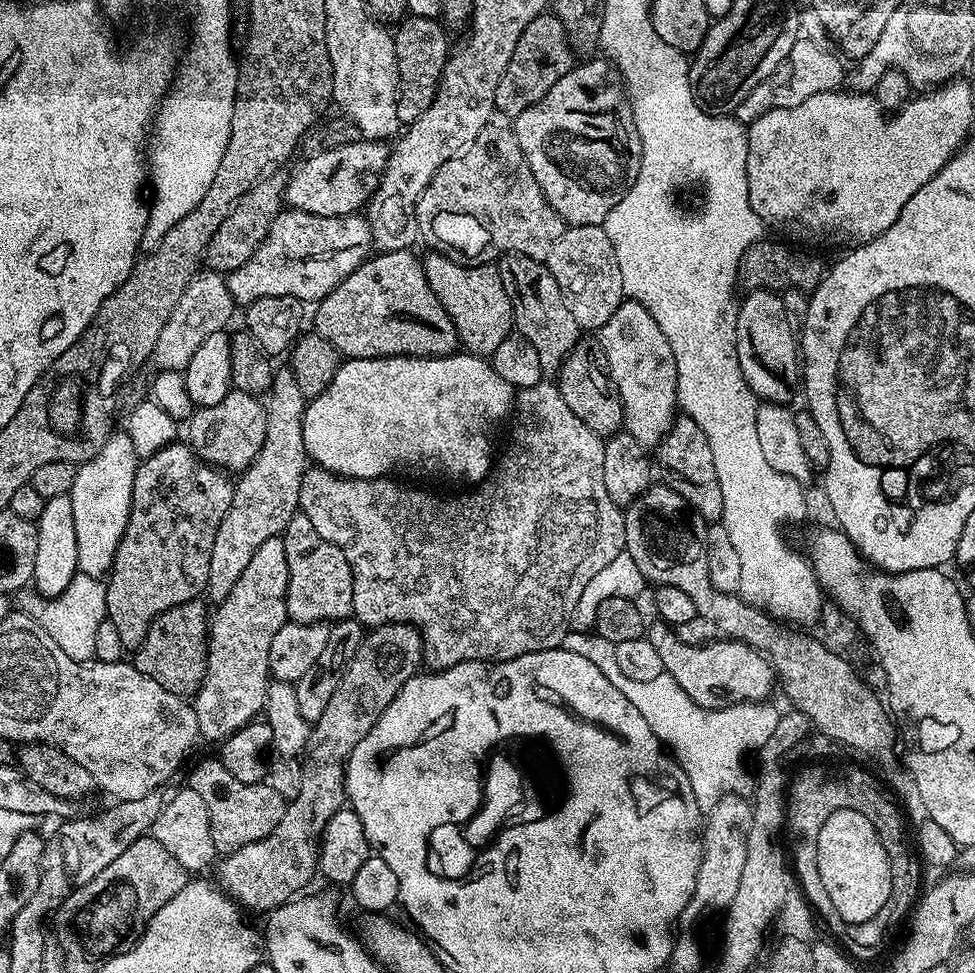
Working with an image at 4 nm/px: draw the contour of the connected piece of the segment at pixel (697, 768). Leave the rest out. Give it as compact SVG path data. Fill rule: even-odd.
M595 631L573 632L564 635L562 645L570 654L582 654L582 658L594 662L631 704L646 718L646 726L654 730L660 743L670 753L672 759L678 761L686 778L690 778L690 790L698 802L701 813L706 814L721 798L729 794L744 794L751 789L754 780L750 768L744 765L744 755L755 753L774 734L774 726L778 726L782 712L772 702L749 702L747 704L731 704L725 708L703 708L695 704L674 682L674 678L662 675L650 682L630 682L622 670L618 670L616 661L616 645L606 642L606 638L597 636Z

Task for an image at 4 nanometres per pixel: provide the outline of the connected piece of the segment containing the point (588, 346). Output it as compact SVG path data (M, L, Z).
M581 338L574 350L570 350L558 373L558 387L566 406L570 406L570 410L574 410L574 414L578 414L578 418L582 418L582 422L586 422L586 426L590 426L590 430L597 432L601 438L623 429L624 407L620 391L614 386L604 352L595 339Z

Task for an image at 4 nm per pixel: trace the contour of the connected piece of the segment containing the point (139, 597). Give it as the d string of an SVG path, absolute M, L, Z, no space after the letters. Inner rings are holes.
M184 442L167 444L165 448L139 461L137 473L134 474L129 522L118 542L112 569L106 576L106 618L114 622L122 637L124 649L139 648L150 626L166 610L205 595L210 578L214 534L218 534L218 526L222 526L222 518L230 506L233 487L229 473L201 460Z

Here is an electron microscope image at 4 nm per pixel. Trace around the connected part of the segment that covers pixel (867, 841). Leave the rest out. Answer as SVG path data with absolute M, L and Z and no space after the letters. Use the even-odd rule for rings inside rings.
M840 809L818 830L818 874L832 911L848 926L868 926L890 896L890 862L874 825L855 810Z

